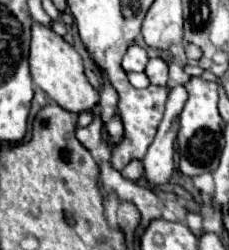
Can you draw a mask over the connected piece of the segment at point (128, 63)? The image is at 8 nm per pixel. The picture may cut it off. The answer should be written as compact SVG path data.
M131 45L123 57L123 69L125 71L145 71L147 61L149 61L147 51L139 45Z

